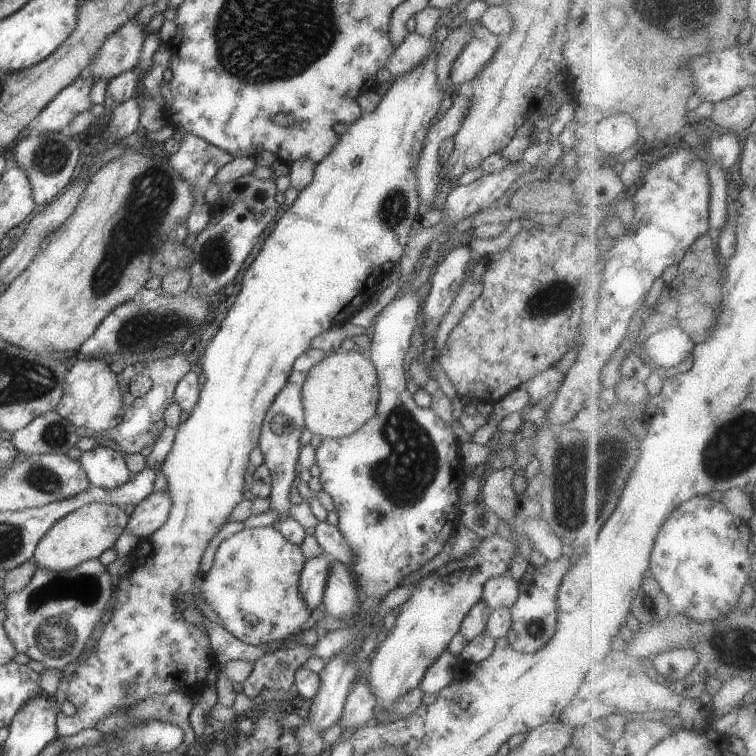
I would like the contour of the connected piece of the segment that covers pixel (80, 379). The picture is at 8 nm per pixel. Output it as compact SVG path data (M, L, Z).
M90 358L76 362L66 372L64 395L55 412L74 427L88 428L95 433L106 432L121 422L124 414L123 398L118 386L117 374L110 370L105 360Z

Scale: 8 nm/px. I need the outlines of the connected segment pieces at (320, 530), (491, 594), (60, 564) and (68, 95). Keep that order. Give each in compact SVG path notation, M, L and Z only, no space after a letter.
M320 522L314 530L314 537L318 541L323 553L333 561L344 565L352 564L354 556L352 550L348 548L342 532L336 526L331 526L328 522Z
M509 573L490 578L483 587L482 599L492 610L510 608L518 599L520 593L519 582Z
M96 502L87 504L65 515L52 526L48 533L38 542L32 562L42 570L64 572L73 570L84 562L98 559L102 553L115 547L120 535L126 530L129 516L123 508Z
M84 71L38 114L33 125L26 132L44 134L44 132L67 131L77 115L92 108L90 90L94 83L92 74Z

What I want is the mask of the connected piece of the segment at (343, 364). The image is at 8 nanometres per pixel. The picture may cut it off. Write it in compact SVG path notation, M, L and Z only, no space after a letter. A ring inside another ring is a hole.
M339 349L308 370L302 384L304 426L322 438L341 438L356 430L376 413L378 407L378 378L368 355L360 349L347 352Z

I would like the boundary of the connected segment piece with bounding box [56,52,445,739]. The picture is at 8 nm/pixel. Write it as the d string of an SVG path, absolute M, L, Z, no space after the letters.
M432 52L412 72L408 72L408 74L404 74L400 78L392 79L391 83L383 88L381 92L382 100L380 100L380 104L376 106L374 112L363 114L356 122L352 122L350 126L340 125L337 127L337 134L340 138L334 144L336 148L320 164L316 164L312 183L304 188L302 192L299 192L296 201L282 214L280 220L271 225L266 240L264 240L264 244L258 256L256 256L256 260L254 260L246 273L239 278L241 283L240 292L234 298L234 304L228 307L228 312L226 312L226 316L222 320L222 326L220 326L216 336L208 344L208 347L204 350L204 356L202 356L202 372L206 377L206 382L204 382L204 386L200 390L200 400L198 400L196 408L185 417L184 422L178 427L172 450L170 450L166 460L162 462L160 467L160 471L162 471L162 474L166 477L166 482L168 482L166 492L172 498L172 508L170 508L166 522L164 522L163 526L160 526L160 529L154 533L154 536L140 540L139 545L130 554L129 557L133 563L132 572L119 579L115 578L114 599L111 607L109 607L112 610L112 618L106 622L94 652L77 666L74 674L72 674L72 678L66 683L67 686L63 688L67 699L76 706L76 714L66 716L62 714L62 710L58 710L58 714L56 714L56 736L58 739L63 736L76 735L84 729L94 729L100 720L108 717L113 711L117 711L118 708L122 708L125 704L144 700L144 698L148 698L152 694L166 694L172 692L172 690L180 690L188 695L195 693L195 684L200 683L202 676L210 667L218 665L210 648L206 626L190 624L188 620L184 620L180 604L182 606L196 607L196 598L198 596L202 597L202 577L200 577L200 574L202 574L202 568L200 568L202 566L202 556L209 541L220 532L224 524L229 522L228 516L232 514L232 510L244 499L244 491L249 483L248 464L250 452L254 448L259 447L258 438L260 438L264 416L266 416L268 408L270 408L274 398L276 398L276 394L279 394L280 390L283 390L284 386L286 386L296 358L299 358L310 348L310 344L312 344L312 340L316 336L326 332L326 330L330 330L332 326L348 323L348 320L355 312L372 303L377 287L384 278L391 274L396 263L404 255L406 244L412 236L411 226L422 212L422 205L420 204L420 198L418 198L416 172L414 172L416 170L416 162L418 162L420 152L424 148L426 132L428 132L428 128L433 124L432 120L437 118L437 114L441 111L441 106L444 104L445 92L442 92L442 88L440 88L440 84L436 80L436 58L437 52Z

